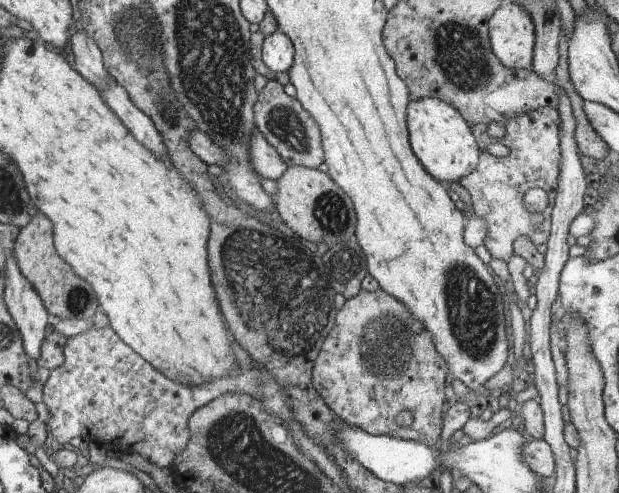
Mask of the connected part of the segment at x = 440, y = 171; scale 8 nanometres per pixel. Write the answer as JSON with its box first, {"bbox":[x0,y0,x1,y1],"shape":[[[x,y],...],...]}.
{"bbox":[408,97,479,183],"shape":[[[439,97],[414,100],[408,108],[409,136],[413,152],[427,171],[441,183],[465,178],[479,166],[479,148],[460,109]]]}

